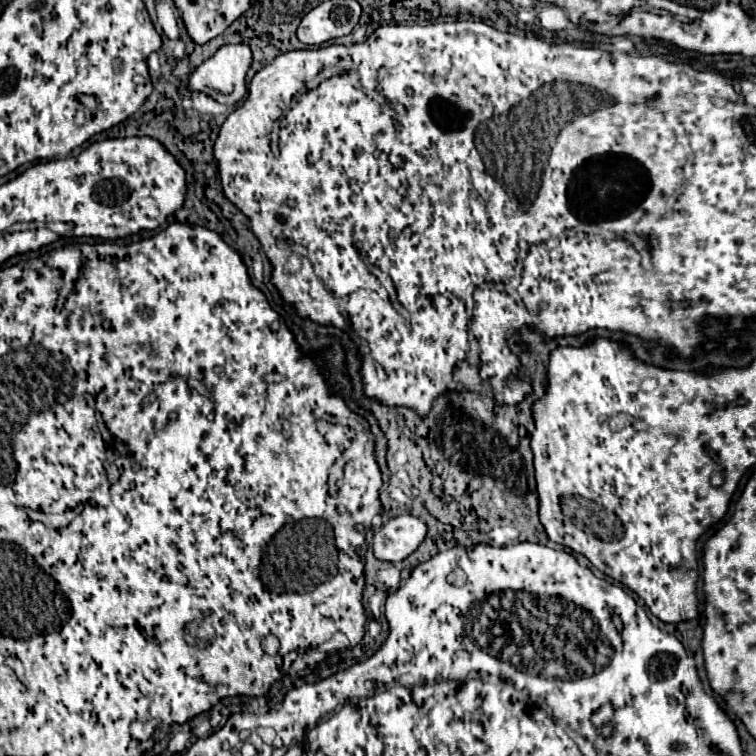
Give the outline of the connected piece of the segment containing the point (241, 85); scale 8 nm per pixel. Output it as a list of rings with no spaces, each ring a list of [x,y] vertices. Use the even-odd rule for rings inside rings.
[[[246,43],[224,45],[190,75],[190,89],[202,91],[224,105],[236,105],[246,95],[246,71],[252,51]]]

